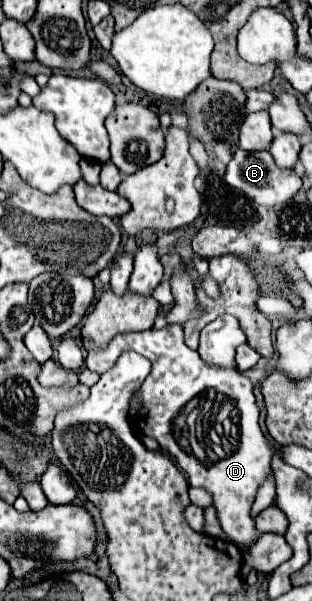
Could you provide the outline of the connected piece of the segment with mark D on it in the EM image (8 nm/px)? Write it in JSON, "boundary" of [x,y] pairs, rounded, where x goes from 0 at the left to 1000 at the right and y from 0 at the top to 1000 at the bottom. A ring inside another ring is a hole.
{"boundary":[[[577,541],[378,557],[340,581],[288,584],[276,611],[308,621],[340,621],[397,584],[436,584],[487,604],[487,617],[449,644],[436,707],[468,727],[500,730],[519,750],[545,754],[615,810],[654,810],[679,820],[712,880],[750,903],[795,910],[827,894],[801,844],[827,810],[872,784],[872,744],[827,707],[827,674],[801,631],[763,614],[660,607],[641,591],[590,571]],[[731,671],[744,671],[744,714],[692,714],[699,691]],[[679,717],[692,717],[692,727]]]}

